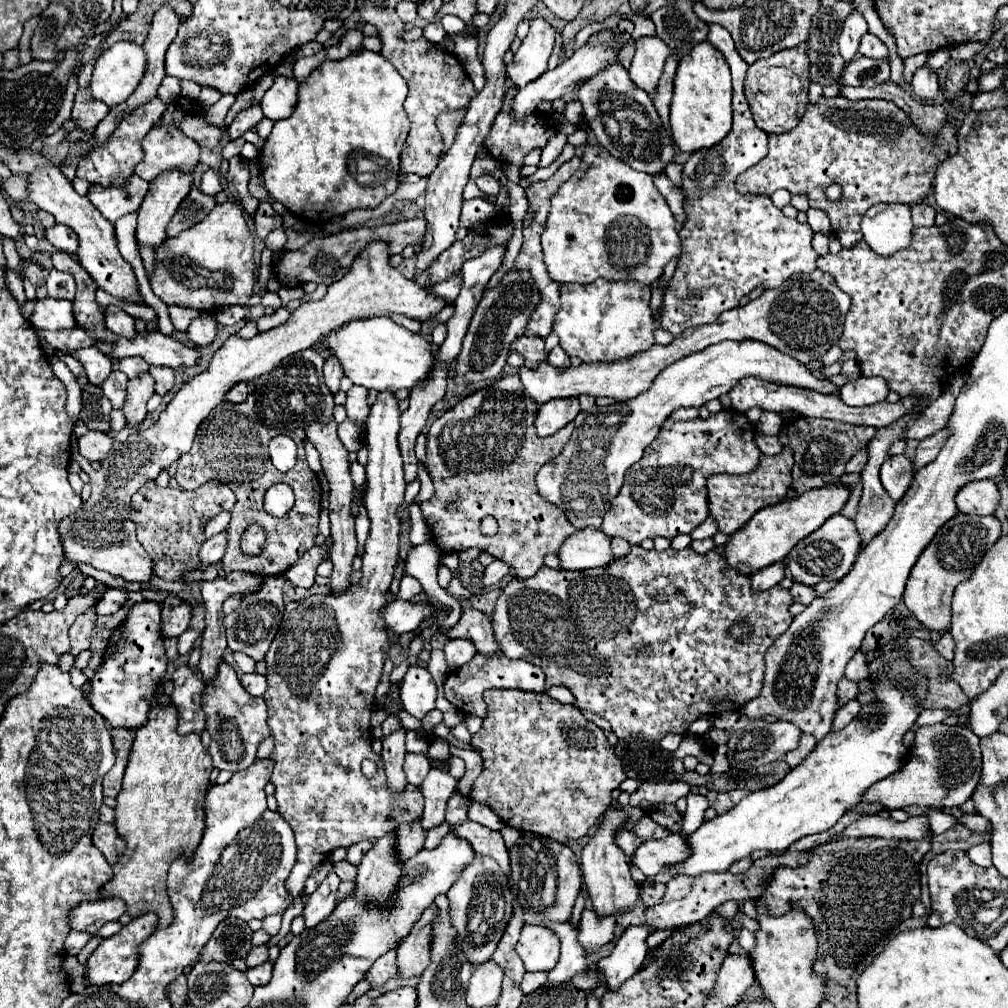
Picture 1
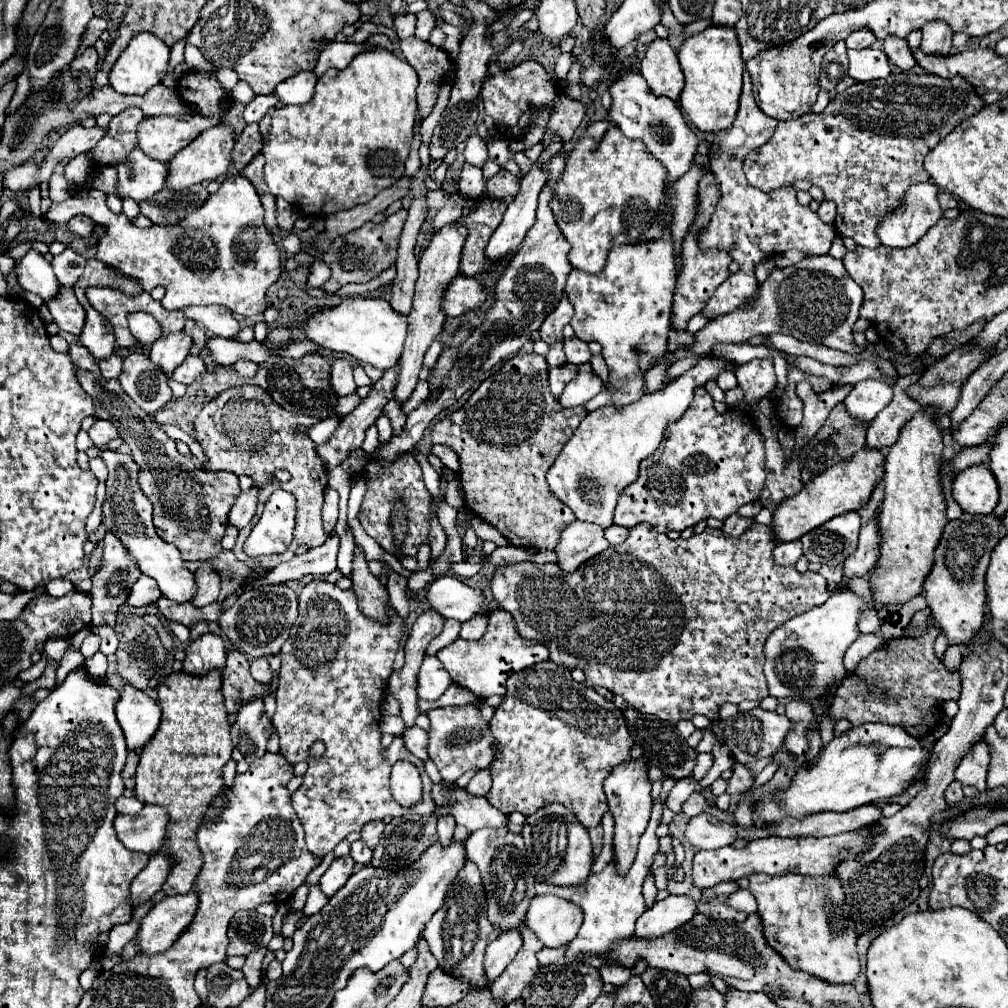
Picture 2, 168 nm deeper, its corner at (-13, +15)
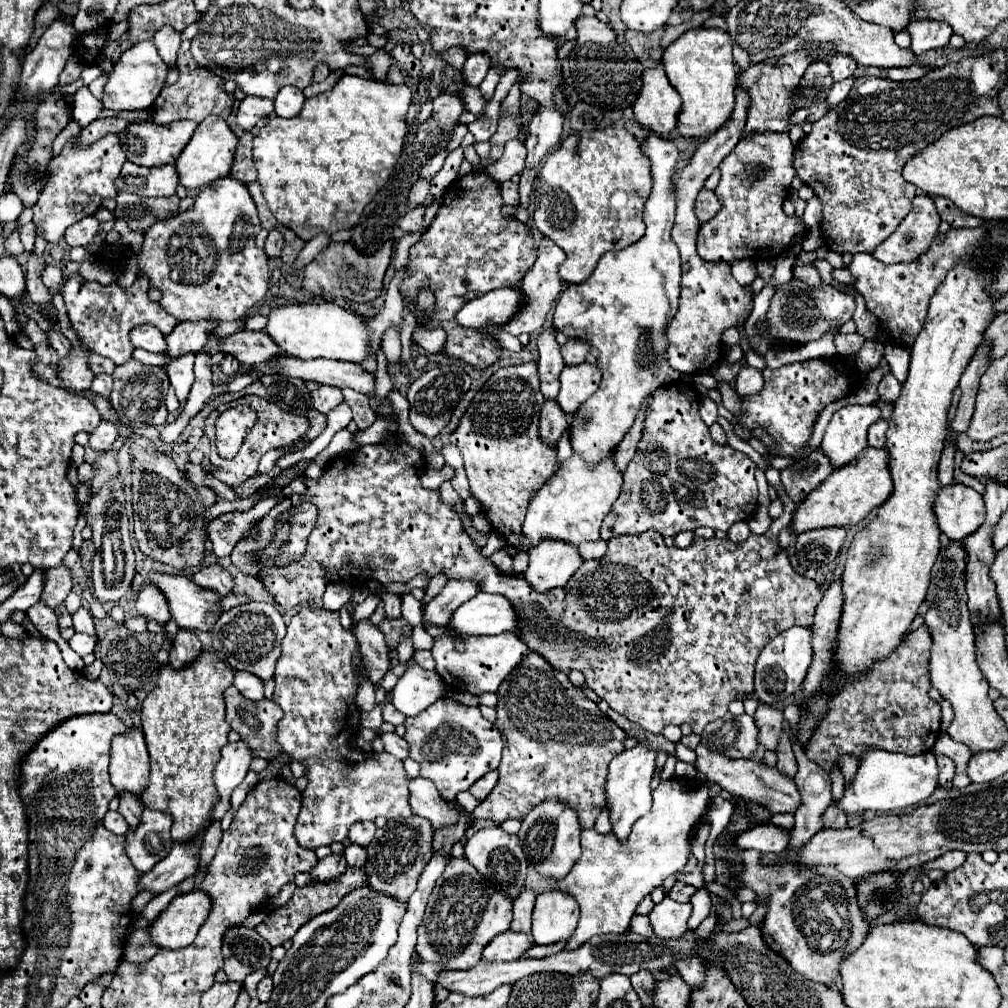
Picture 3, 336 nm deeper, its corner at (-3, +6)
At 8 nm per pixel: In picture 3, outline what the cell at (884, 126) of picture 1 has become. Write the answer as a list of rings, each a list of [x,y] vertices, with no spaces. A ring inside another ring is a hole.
[[[964,58],[960,62],[946,64],[930,70],[924,78],[912,82],[894,82],[888,78],[856,78],[848,98],[840,102],[830,114],[814,122],[814,130],[794,150],[794,168],[804,184],[808,184],[824,206],[824,218],[820,222],[826,246],[838,254],[866,252],[870,254],[884,238],[898,228],[898,222],[910,212],[916,196],[916,186],[902,178],[904,162],[938,140],[954,126],[966,124],[982,116],[1000,116],[998,96],[980,96],[972,82],[972,66],[976,58]]]

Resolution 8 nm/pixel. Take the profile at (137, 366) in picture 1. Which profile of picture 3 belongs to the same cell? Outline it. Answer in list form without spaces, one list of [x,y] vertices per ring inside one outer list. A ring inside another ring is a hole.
[[[74,272],[66,278],[60,294],[64,298],[70,324],[78,334],[82,346],[88,348],[90,352],[110,358],[116,366],[120,366],[120,364],[126,364],[134,352],[134,346],[130,342],[132,328],[142,324],[152,324],[164,336],[168,336],[178,324],[178,320],[168,312],[164,312],[164,308],[158,302],[152,302],[148,298],[148,288],[150,288],[150,280],[144,274],[138,274],[130,288],[122,288],[116,282],[108,286],[90,282],[90,280],[84,280],[78,272]]]

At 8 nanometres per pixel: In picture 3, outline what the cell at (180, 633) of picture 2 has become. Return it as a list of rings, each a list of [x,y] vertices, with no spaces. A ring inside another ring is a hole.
[[[143,616],[125,619],[122,624],[132,632],[145,632],[147,630],[147,620]]]

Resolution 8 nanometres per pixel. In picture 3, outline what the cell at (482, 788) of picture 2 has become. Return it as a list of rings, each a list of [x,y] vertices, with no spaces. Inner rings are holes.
[[[494,770],[494,772],[490,772],[490,774],[484,774],[484,776],[470,788],[470,794],[476,796],[478,800],[484,800],[484,798],[492,792],[492,788],[496,786],[496,782],[498,782],[498,770]]]

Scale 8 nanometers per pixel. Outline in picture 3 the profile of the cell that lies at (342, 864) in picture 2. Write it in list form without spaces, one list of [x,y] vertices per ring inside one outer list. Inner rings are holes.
[[[328,854],[326,858],[318,860],[318,864],[310,870],[310,876],[316,882],[326,882],[326,880],[342,874],[342,870],[346,870],[344,854]]]

